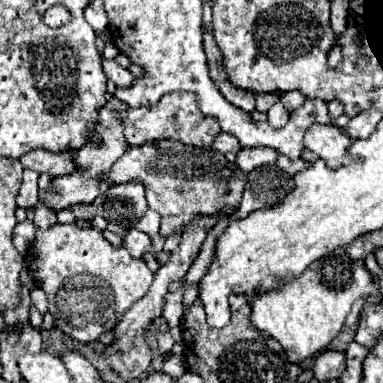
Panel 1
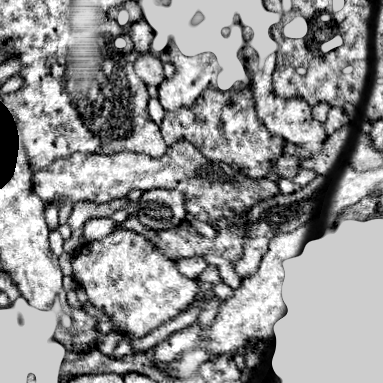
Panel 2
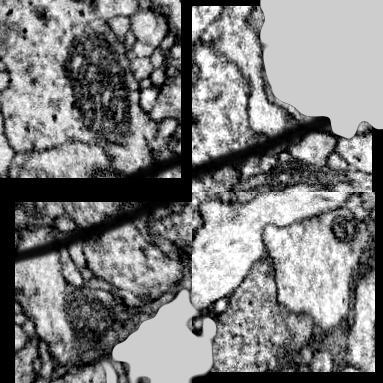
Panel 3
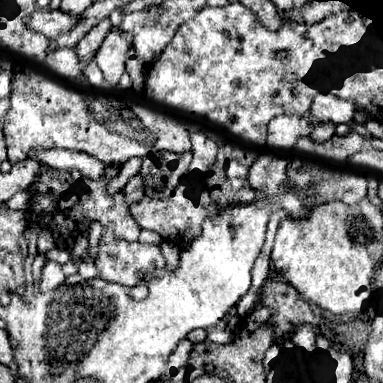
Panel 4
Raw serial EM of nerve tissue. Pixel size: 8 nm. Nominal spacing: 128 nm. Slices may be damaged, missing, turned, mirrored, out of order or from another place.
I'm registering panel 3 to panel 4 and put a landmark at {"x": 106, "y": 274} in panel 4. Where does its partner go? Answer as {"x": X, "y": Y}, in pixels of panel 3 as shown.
{"x": 120, "y": 276}

